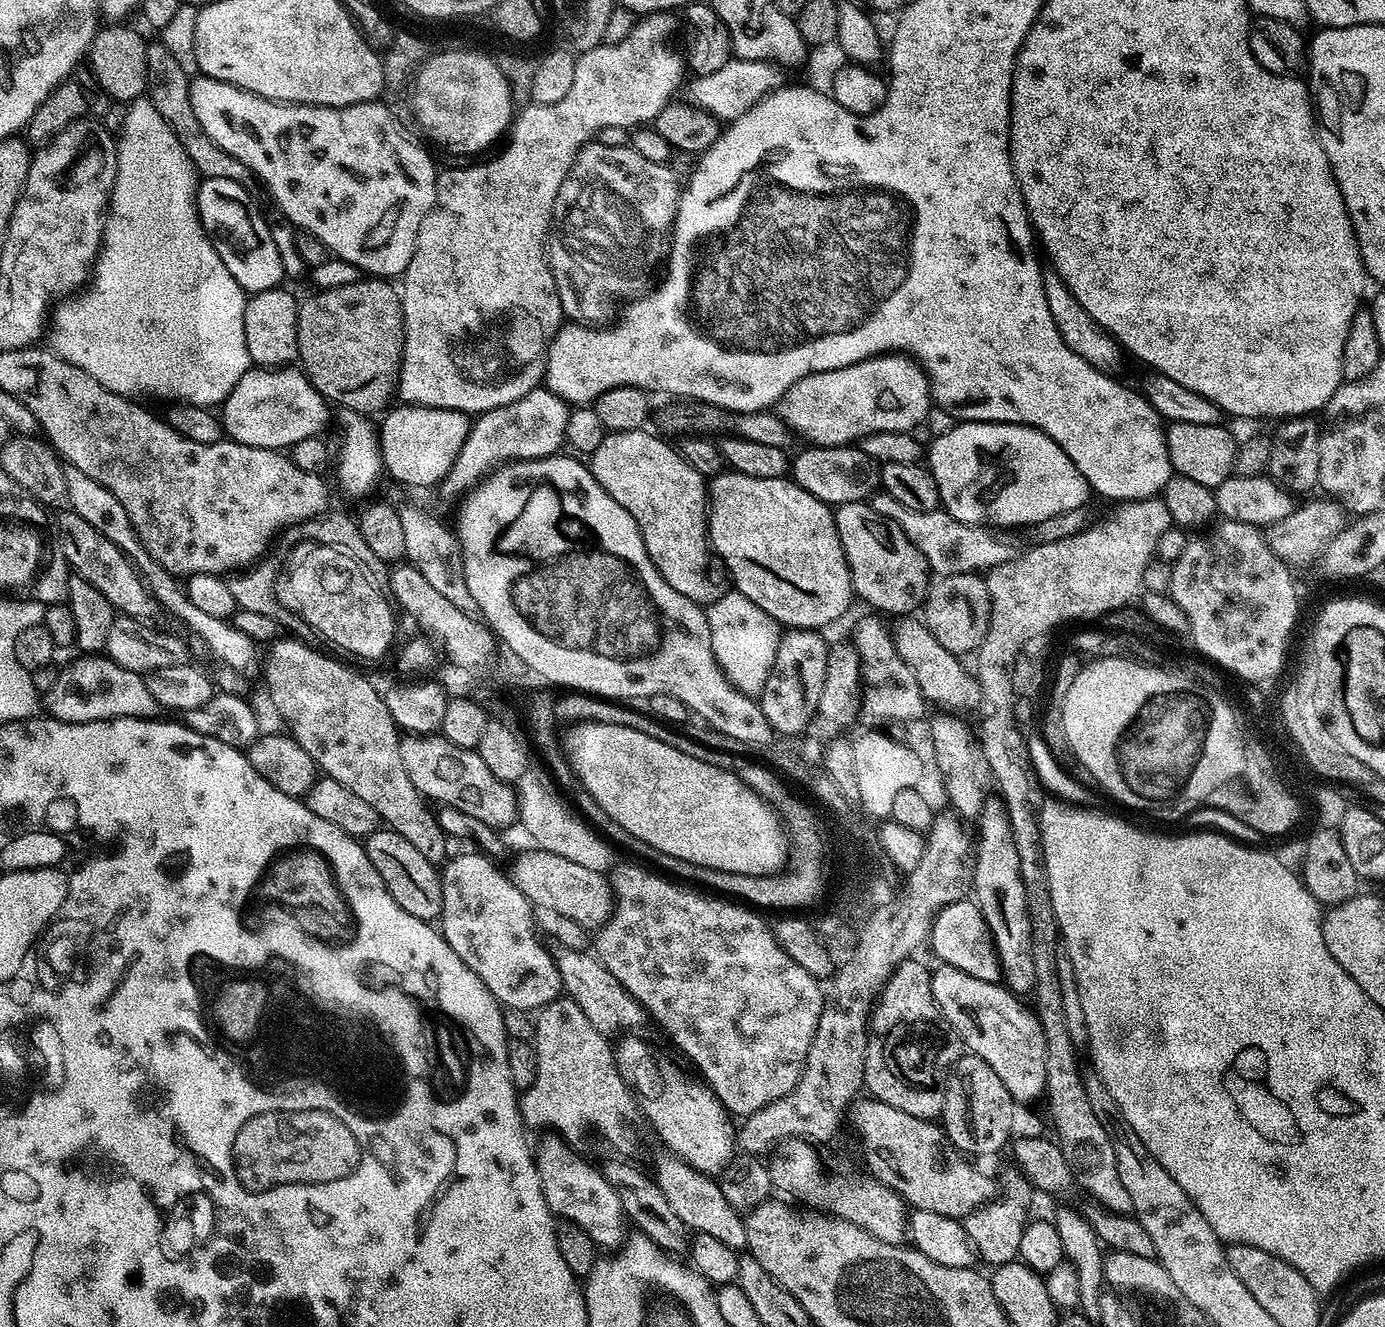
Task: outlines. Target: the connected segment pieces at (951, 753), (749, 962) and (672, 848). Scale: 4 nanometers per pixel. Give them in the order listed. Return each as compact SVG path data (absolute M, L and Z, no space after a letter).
M940 714L932 724L932 752L936 755L936 768L944 779L944 792L952 803L951 811L961 818L976 818L990 795L994 781L990 762L979 739L960 720L963 719L952 714Z
M613 867L610 872L612 888L616 895L617 904L613 920L599 929L595 937L594 944L598 951L599 959L622 982L622 986L632 995L638 1003L643 1006L646 1012L654 1019L658 1020L666 1031L672 1035L672 1040L696 1063L697 1068L704 1074L708 1088L715 1093L715 1097L724 1104L725 1110L736 1118L743 1118L754 1114L778 1102L783 1096L790 1095L800 1084L800 1078L804 1074L804 1067L808 1062L808 1051L812 1046L812 1040L818 1030L820 1016L824 1013L826 1003L826 992L822 989L821 981L815 976L806 974L782 946L772 937L771 931L766 927L766 920L760 916L755 916L751 907L740 902L733 902L728 898L717 898L715 895L699 896L696 892L687 892L684 888L679 888L676 884L671 884L668 880L663 880L660 876L655 876L652 872L647 872L644 868L619 868Z
M576 722L571 727L573 728L568 732L569 740L565 744L563 741L562 744L562 751L568 758L568 767L575 774L580 787L587 790L590 798L594 798L594 802L598 802L598 806L602 806L602 810L606 810L606 814L610 814L610 818L618 822L618 826L622 826L625 834L629 837L632 835L633 841L641 840L649 843L662 854L672 855L674 858L693 863L694 866L710 867L734 874L766 875L779 871L784 866L786 862L785 833L781 827L780 817L776 815L771 805L762 798L758 798L758 794L754 794L754 790L746 786L746 782L730 774L727 767L711 765L710 762L699 761L698 758L691 757L689 754L682 754L682 750L674 750L674 746L666 746L666 742L658 742L658 738L642 734L641 730L631 729L630 726Z

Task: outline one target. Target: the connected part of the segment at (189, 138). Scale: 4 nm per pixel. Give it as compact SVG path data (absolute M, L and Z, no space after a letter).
M146 43L146 78L148 79L148 91L146 98L166 118L170 130L178 138L182 150L190 158L192 165L196 167L197 173L204 178L226 178L238 182L247 192L255 193L258 181L255 174L248 169L234 154L226 154L222 146L218 146L202 130L198 118L194 118L194 106L190 106L190 72L180 65L180 60L164 44Z

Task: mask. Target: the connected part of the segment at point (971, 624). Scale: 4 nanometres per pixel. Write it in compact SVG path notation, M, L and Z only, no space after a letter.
M975 572L946 576L939 581L940 585L933 587L926 597L926 603L922 608L922 619L928 629L946 646L946 650L957 654L965 654L971 650L979 649L980 644L988 634L988 623L992 618L992 595L988 592L988 582L983 575Z

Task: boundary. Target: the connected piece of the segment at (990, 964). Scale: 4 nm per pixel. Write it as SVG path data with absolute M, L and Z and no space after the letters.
M975 899L959 900L946 906L936 915L932 922L931 955L938 958L940 964L949 964L974 978L982 978L982 982L1001 983L1000 959L996 956L996 943L992 941L990 930L986 926L986 918L982 918L982 910L977 906Z

